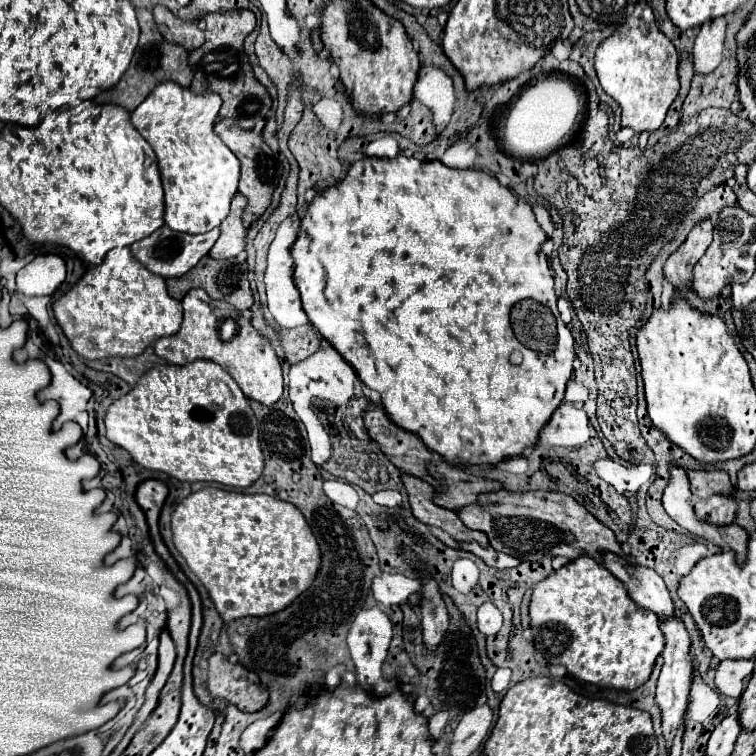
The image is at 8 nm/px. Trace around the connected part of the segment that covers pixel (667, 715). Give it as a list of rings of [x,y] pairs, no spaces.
[[[658,617],[660,619],[660,631],[664,633],[664,651],[662,651],[662,657],[664,657],[664,665],[662,665],[662,671],[660,671],[660,677],[658,677],[658,687],[656,687],[656,703],[662,711],[662,731],[664,731],[664,739],[666,739],[666,745],[672,747],[672,741],[676,737],[676,733],[680,731],[680,727],[684,725],[682,717],[684,717],[684,711],[686,711],[686,705],[688,705],[688,691],[690,691],[690,683],[692,683],[692,661],[690,661],[690,637],[684,629],[684,623],[680,617]]]

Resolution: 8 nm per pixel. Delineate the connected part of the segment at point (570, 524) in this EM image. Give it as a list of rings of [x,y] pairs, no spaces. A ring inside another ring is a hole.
[[[506,489],[492,491],[478,497],[478,503],[466,505],[456,511],[468,529],[476,529],[488,535],[490,545],[496,551],[514,555],[522,561],[540,561],[544,557],[564,555],[570,561],[588,555],[602,563],[600,551],[614,551],[626,557],[614,537],[614,533],[592,517],[580,503],[560,491],[532,491],[512,493]]]

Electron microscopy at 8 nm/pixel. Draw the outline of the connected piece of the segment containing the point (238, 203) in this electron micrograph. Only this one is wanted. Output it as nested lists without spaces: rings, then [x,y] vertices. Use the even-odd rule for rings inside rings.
[[[236,193],[232,199],[230,215],[220,223],[220,237],[210,249],[210,257],[214,259],[230,259],[244,251],[246,245],[246,227],[242,223],[242,211],[246,207],[246,197],[242,193]]]

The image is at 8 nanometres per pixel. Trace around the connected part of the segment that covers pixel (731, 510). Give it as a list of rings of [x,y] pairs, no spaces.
[[[712,495],[708,499],[698,499],[694,511],[698,519],[712,525],[730,525],[736,517],[736,499],[728,495]]]

